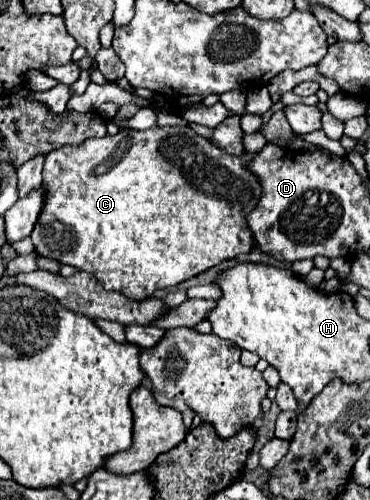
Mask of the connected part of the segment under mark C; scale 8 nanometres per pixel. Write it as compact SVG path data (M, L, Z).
M163 126L163 128L149 128L149 130L131 130L123 128L115 136L103 136L103 138L89 138L81 146L65 146L59 150L53 150L45 156L45 166L43 166L43 208L39 214L39 220L31 232L31 240L35 244L35 250L41 256L49 256L57 262L71 264L77 270L85 270L95 274L97 280L101 280L105 290L115 290L131 300L145 300L149 298L157 288L171 288L181 284L183 280L189 280L197 276L199 272L205 272L207 268L219 264L221 260L227 258L237 258L239 254L245 254L251 250L255 244L251 230L247 228L245 216L251 212L261 196L261 186L259 180L245 168L245 158L243 156L231 156L219 146L215 146L211 140L199 136L195 130L189 126Z

